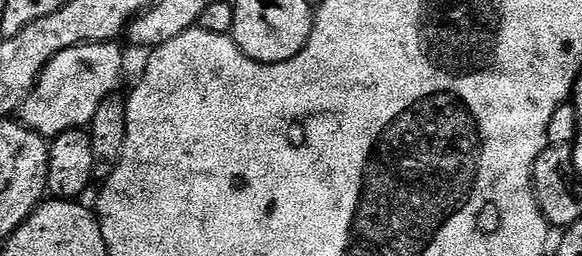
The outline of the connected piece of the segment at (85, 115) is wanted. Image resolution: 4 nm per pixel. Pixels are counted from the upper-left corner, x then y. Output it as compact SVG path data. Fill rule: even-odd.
M116 42L106 44L80 44L76 48L62 50L62 54L55 56L40 72L32 92L24 99L18 109L19 119L24 127L34 130L39 136L55 138L68 132L72 128L87 129L92 123L98 106L106 97L113 95L120 84L120 75L124 72L124 52Z

